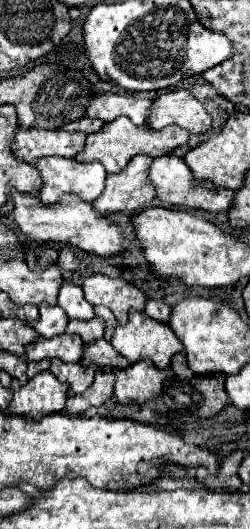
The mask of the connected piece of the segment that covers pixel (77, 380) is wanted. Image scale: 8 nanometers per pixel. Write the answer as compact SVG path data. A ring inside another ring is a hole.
M52 358L52 366L50 366L50 372L60 380L60 382L68 382L70 384L70 390L74 394L80 394L84 392L90 384L92 384L92 378L94 378L94 372L96 372L96 366L80 366L80 364L66 364L62 362L60 358Z

